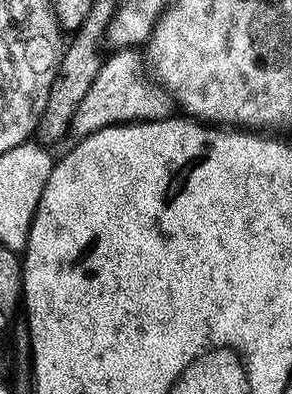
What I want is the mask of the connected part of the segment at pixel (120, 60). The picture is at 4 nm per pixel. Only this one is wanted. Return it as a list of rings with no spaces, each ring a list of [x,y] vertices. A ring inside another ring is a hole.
[[[127,48],[111,55],[103,61],[96,80],[72,116],[69,133],[75,139],[87,138],[104,128],[127,126],[130,122],[159,122],[175,113],[174,99],[148,73],[147,63],[137,49]]]

